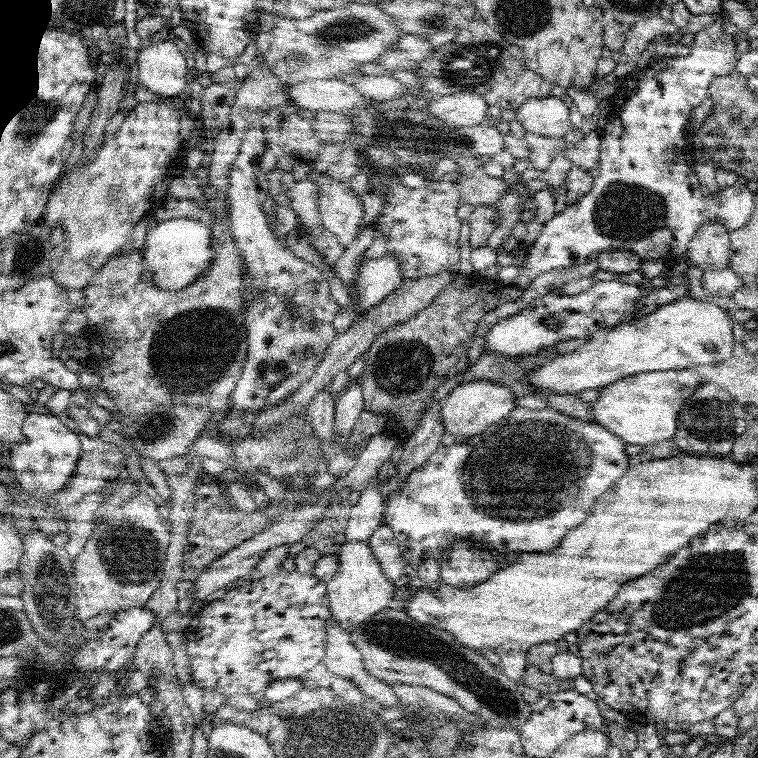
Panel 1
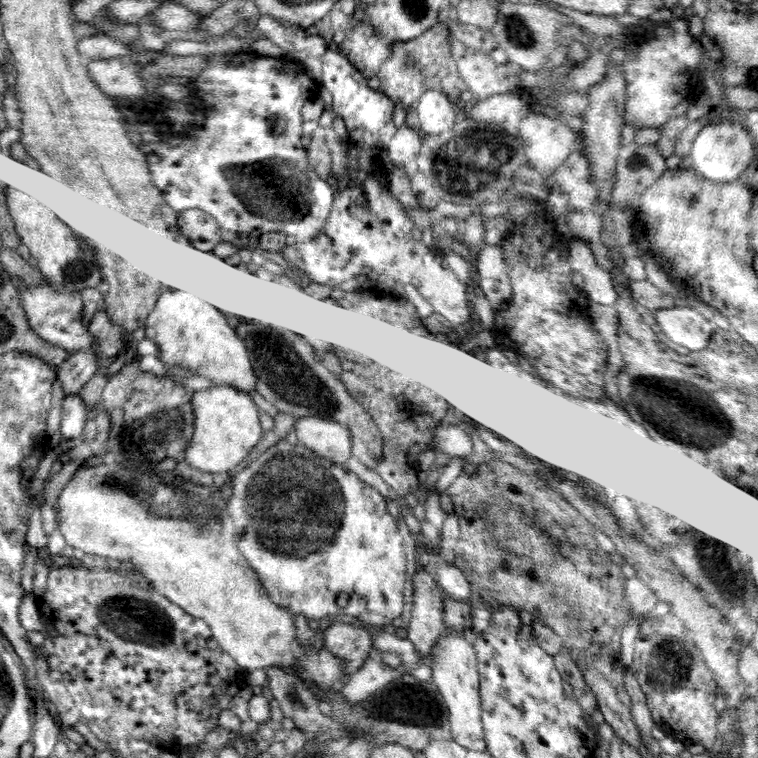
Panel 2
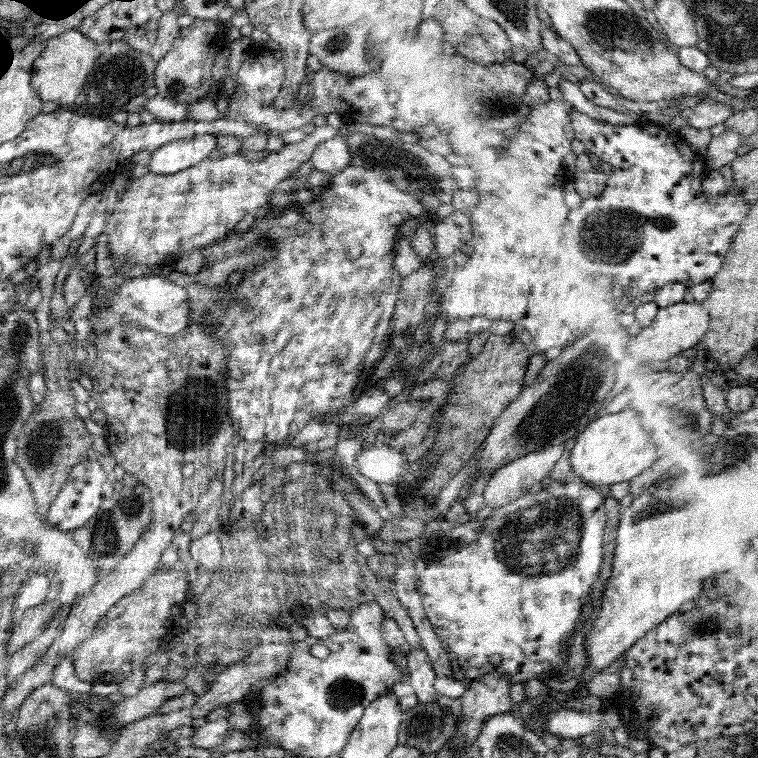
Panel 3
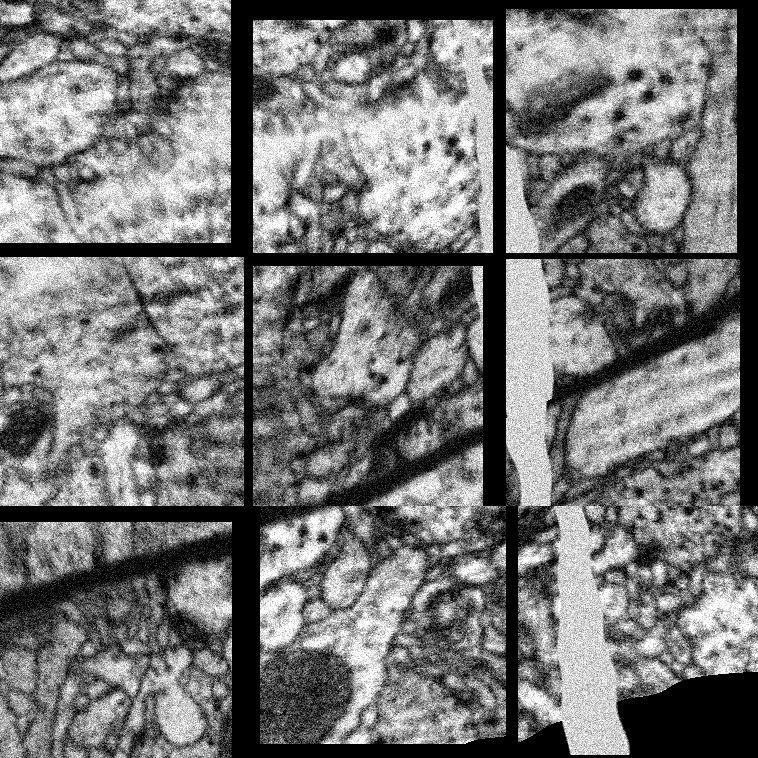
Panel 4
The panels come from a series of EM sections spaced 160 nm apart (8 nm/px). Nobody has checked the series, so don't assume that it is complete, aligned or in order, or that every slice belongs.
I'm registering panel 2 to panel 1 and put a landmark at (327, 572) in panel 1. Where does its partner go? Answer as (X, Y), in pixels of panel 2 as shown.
(481, 626)

